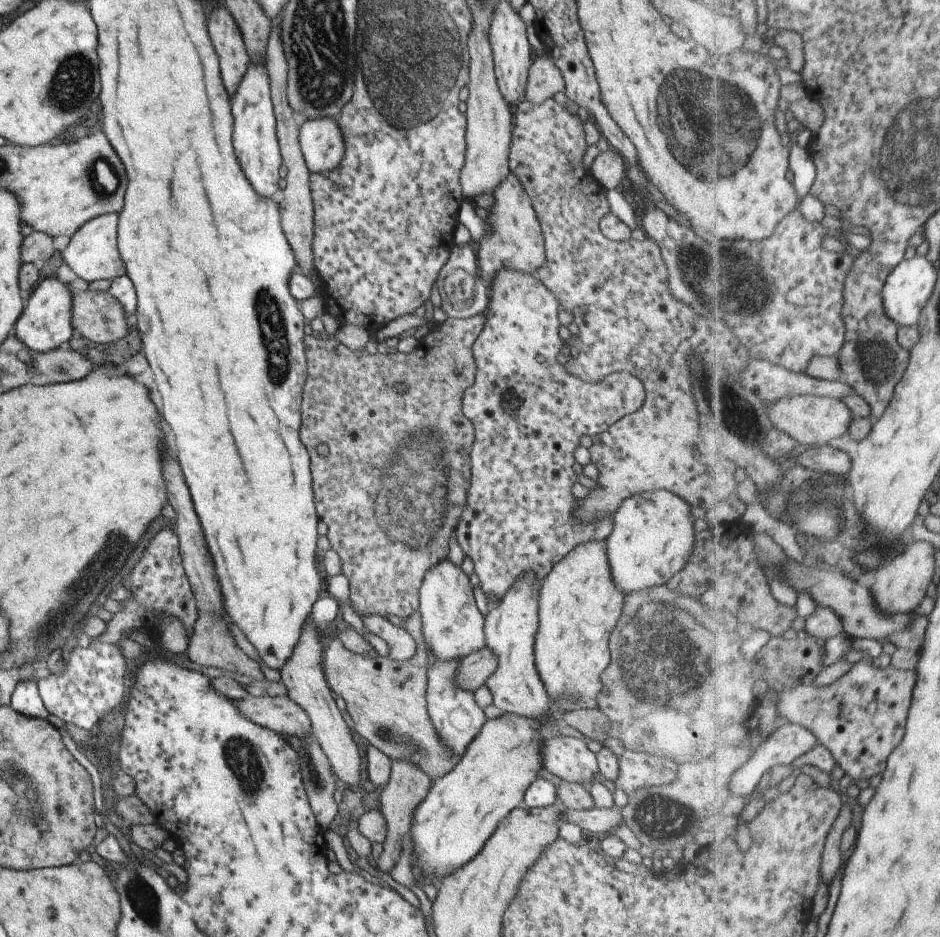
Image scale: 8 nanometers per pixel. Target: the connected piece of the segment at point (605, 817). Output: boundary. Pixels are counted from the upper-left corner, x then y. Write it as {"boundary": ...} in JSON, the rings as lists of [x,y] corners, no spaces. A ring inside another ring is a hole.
{"boundary":[[[614,804],[609,808],[593,807],[581,811],[563,808],[560,817],[562,818],[560,822],[575,824],[583,832],[587,832],[594,837],[609,834],[610,830],[617,828],[619,824],[624,824],[620,808]]]}

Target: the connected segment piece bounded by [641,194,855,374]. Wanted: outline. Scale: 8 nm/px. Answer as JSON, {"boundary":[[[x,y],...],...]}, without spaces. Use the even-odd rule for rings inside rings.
{"boundary":[[[643,194],[645,212],[641,218],[644,234],[660,250],[660,256],[667,273],[667,286],[674,299],[688,306],[700,316],[711,314],[711,318],[721,318],[734,330],[738,339],[750,350],[753,359],[771,361],[794,373],[807,374],[808,365],[815,357],[839,356],[846,344],[848,328],[844,320],[846,304],[846,280],[854,268],[853,256],[847,252],[827,251],[823,240],[828,228],[823,224],[805,220],[796,208],[790,212],[766,239],[749,242],[711,242],[707,244],[693,234],[690,226],[683,226],[652,205]],[[699,296],[707,296],[711,302],[697,302]]]}

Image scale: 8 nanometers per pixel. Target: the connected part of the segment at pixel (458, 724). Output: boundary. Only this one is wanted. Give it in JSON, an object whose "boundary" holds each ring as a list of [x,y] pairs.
{"boundary":[[[435,659],[426,668],[426,709],[432,728],[438,737],[450,748],[452,753],[461,756],[467,748],[469,741],[479,732],[486,719],[483,711],[473,699],[473,692],[458,687],[456,675],[460,660],[447,659],[442,661]]]}

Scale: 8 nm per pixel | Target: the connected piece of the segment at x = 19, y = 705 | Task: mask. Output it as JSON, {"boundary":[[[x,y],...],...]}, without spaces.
{"boundary":[[[47,663],[36,665],[30,679],[21,679],[15,685],[9,706],[26,717],[47,718],[48,712],[43,706],[36,684],[38,680],[44,679],[49,674]]]}

